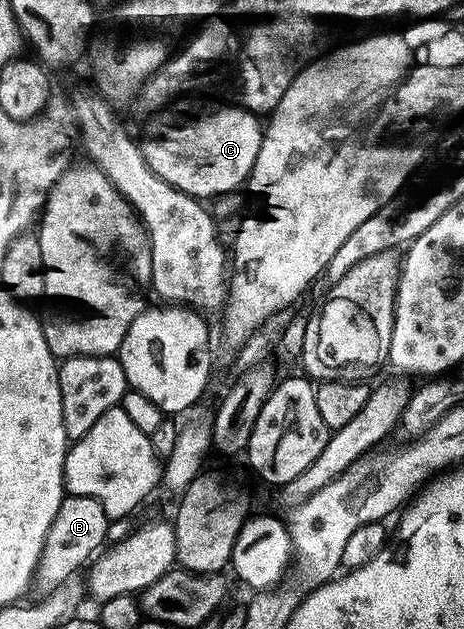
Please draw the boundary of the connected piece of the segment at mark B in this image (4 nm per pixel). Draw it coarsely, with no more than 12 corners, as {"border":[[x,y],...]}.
{"border":[[68,494],[45,537],[33,591],[76,578],[109,539],[101,501]]}

